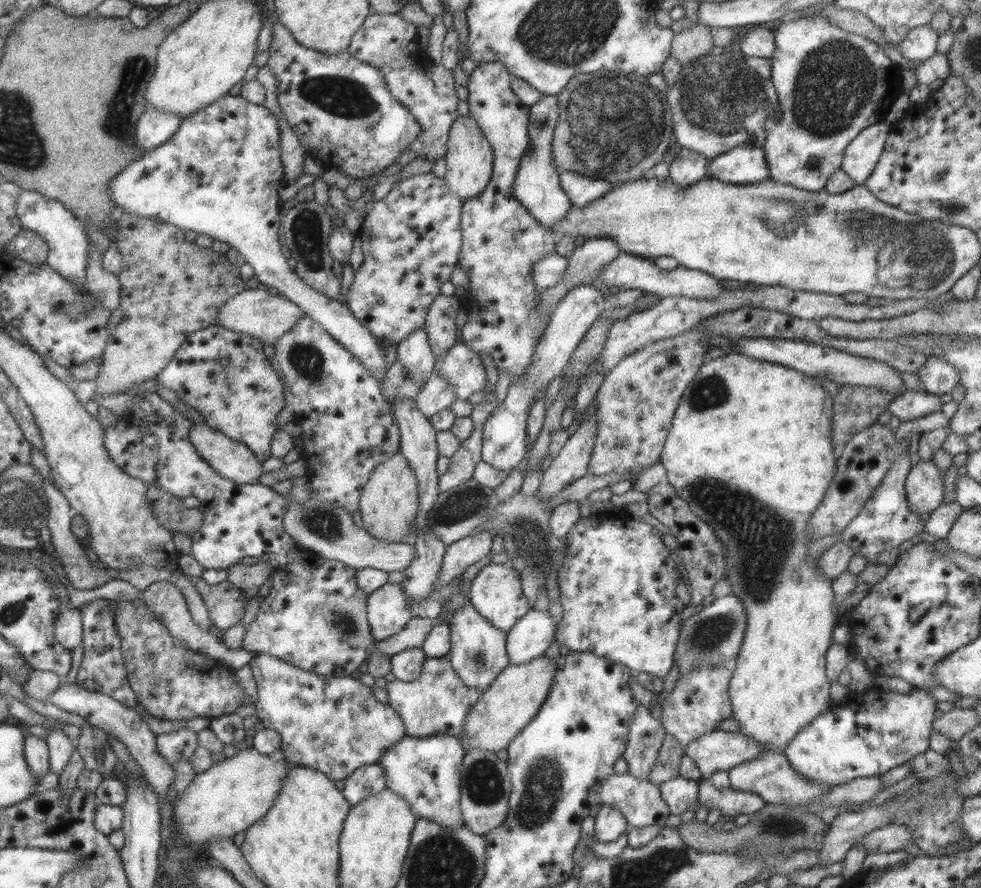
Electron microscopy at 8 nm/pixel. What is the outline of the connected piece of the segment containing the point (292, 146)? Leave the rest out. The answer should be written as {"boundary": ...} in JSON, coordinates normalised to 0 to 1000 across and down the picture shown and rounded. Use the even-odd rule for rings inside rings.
{"boundary":[[[281,132],[284,154],[285,184],[293,204],[301,203],[309,196],[309,179],[312,178],[312,169],[305,162],[302,151],[297,146],[294,137],[288,132]]]}

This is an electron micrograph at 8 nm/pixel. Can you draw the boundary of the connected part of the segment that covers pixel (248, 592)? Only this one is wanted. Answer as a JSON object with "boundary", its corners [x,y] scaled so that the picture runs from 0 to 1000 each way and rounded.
{"boundary":[[[244,632],[243,635],[233,637],[230,642],[230,653],[249,667],[249,677],[251,679],[258,670],[262,669],[264,660],[275,648],[274,637],[270,633],[250,637]]]}

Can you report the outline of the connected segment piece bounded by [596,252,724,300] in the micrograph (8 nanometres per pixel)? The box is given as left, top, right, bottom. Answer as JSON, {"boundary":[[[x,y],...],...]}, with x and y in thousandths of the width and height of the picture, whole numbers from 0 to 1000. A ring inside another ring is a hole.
{"boundary":[[[633,284],[613,304],[608,314],[619,323],[630,324],[631,328],[651,325],[657,330],[668,331],[672,336],[696,334],[706,338],[725,338],[733,334],[738,327],[733,319],[734,314],[725,309],[714,304],[704,304],[694,298],[683,305],[672,304],[663,292]]]}

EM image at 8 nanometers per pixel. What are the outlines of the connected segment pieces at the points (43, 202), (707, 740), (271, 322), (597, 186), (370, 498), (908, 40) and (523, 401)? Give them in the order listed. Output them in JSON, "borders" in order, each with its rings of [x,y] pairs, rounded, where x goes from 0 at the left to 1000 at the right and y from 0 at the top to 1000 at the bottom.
{"borders":[[[[22,213],[15,226],[16,242],[20,253],[28,261],[40,264],[49,277],[47,295],[54,304],[63,309],[70,318],[87,330],[86,297],[91,269],[87,265],[85,251],[60,226],[42,221],[39,216]]],[[[731,821],[697,838],[695,846],[708,858],[716,876],[722,878],[731,867],[742,869],[782,845],[753,822],[742,824]]],[[[273,324],[249,325],[232,336],[220,354],[222,367],[238,374],[247,374],[267,387],[278,387],[290,374],[301,365],[310,351],[288,332],[275,328]]],[[[569,190],[569,202],[574,216],[581,227],[589,233],[596,232],[599,227],[611,223],[619,214],[631,206],[620,206],[613,202],[596,199],[586,193]]],[[[404,509],[387,520],[377,534],[365,562],[368,590],[374,602],[390,610],[409,610],[417,602],[417,593],[425,579],[425,544],[410,511]]],[[[940,28],[927,35],[913,55],[925,69],[945,68],[954,60],[955,43],[955,37],[949,30]]],[[[590,320],[563,347],[557,368],[544,390],[540,409],[528,425],[521,428],[514,450],[498,465],[492,476],[489,518],[507,529],[516,532],[532,523],[539,506],[536,498],[536,473],[539,458],[548,448],[548,444],[556,439],[560,430],[574,419],[598,370],[611,356],[613,349],[620,345],[613,328]]]]}

